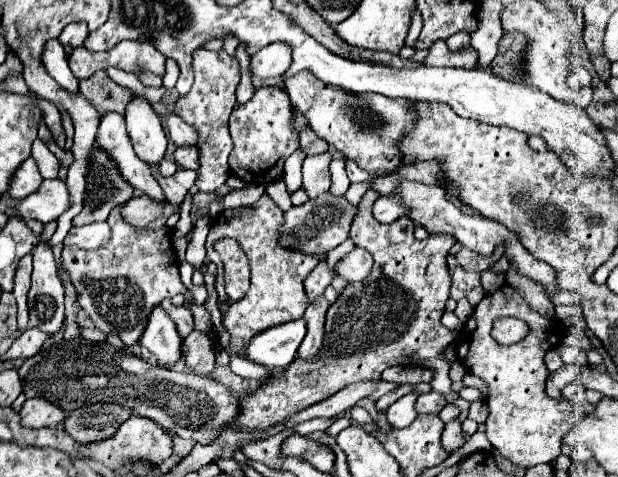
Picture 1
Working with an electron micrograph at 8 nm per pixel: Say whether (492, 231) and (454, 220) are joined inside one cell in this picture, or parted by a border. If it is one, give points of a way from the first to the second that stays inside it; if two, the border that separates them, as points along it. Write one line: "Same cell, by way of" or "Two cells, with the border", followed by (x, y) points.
Same cell, by way of (473, 223)

